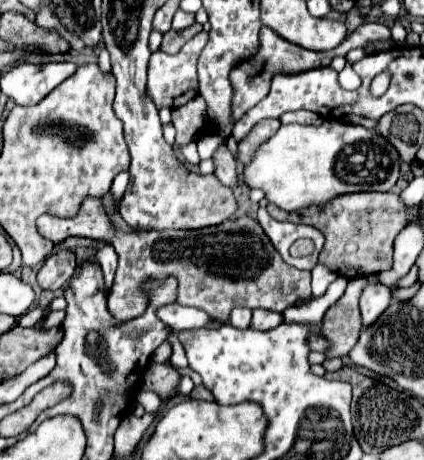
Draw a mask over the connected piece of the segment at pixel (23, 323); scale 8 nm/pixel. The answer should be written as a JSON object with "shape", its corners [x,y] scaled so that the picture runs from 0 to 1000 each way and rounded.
{"shape":[[[85,667],[75,674],[64,676],[57,685],[45,689],[40,704],[50,711],[80,711],[83,704],[90,704],[101,698],[106,691],[108,670]]]}

